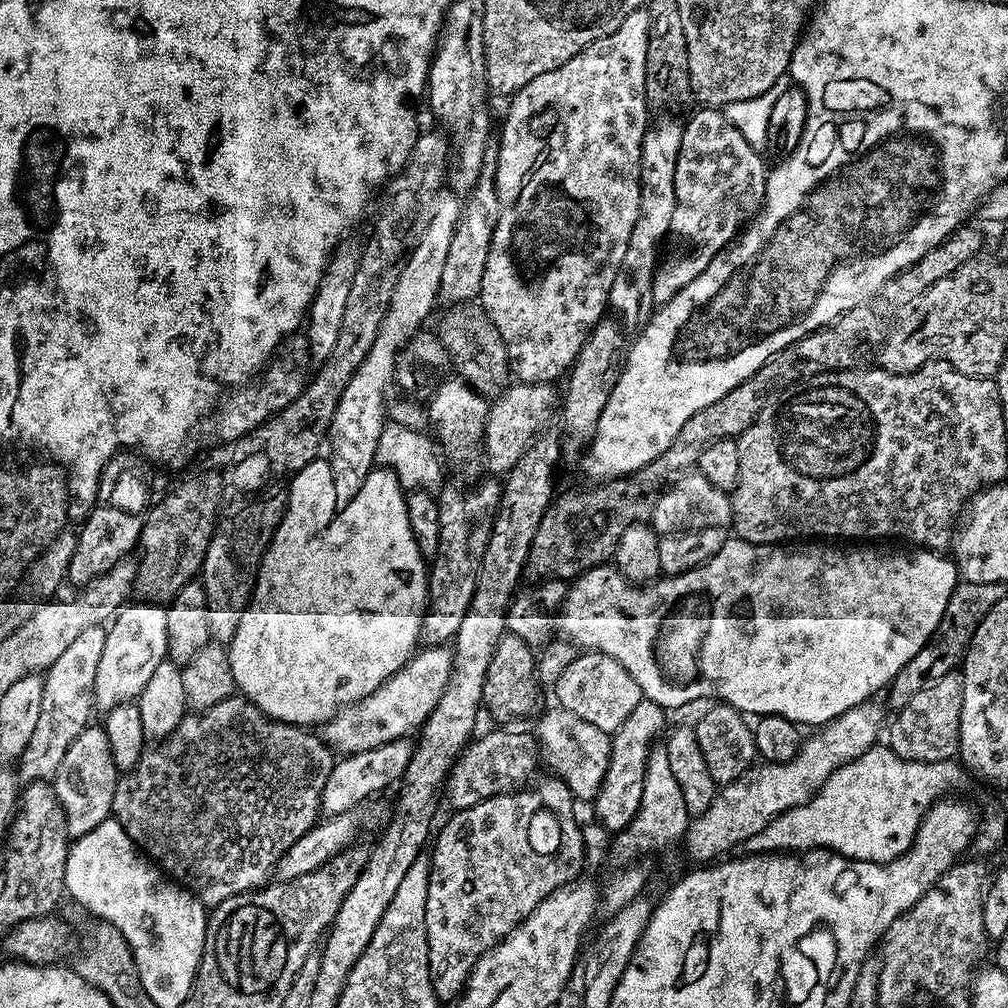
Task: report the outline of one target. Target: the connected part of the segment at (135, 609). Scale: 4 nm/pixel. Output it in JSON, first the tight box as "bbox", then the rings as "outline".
{"bbox":[94,602,168,710],"outline":[[[151,602],[129,603],[116,613],[106,628],[106,647],[98,661],[98,674],[94,682],[94,704],[97,709],[111,710],[119,704],[135,701],[150,682],[150,674],[168,654],[166,614],[159,604]]]}

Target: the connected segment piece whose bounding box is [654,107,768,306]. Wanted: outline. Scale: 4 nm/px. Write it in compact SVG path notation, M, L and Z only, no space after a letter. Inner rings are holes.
M701 107L693 114L689 120L683 121L684 129L682 130L682 146L678 150L678 162L674 166L674 218L670 218L670 230L666 247L663 249L660 263L656 266L654 274L654 305L668 304L670 298L674 298L674 294L678 294L686 286L690 286L690 282L694 282L694 278L698 278L698 274L702 274L702 270L706 270L706 266L710 266L712 259L723 252L729 244L737 239L738 233L755 217L760 211L760 206L764 202L764 187L768 185L766 175L766 167L764 168L764 160L759 151L751 148L750 143L738 132L738 130L729 122L719 107Z

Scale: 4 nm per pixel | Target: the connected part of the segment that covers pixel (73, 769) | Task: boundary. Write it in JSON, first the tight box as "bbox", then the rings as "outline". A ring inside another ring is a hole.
{"bbox":[54,726,118,837],"outline":[[[89,726],[70,742],[70,750],[62,758],[54,777],[56,798],[65,812],[69,837],[90,834],[94,826],[112,816],[114,790],[118,779],[118,769],[110,754],[110,742],[103,727]]]}

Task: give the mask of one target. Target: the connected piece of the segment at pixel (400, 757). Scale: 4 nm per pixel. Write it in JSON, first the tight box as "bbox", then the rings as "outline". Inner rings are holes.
{"bbox":[320,738,413,817],"outline":[[[401,738],[378,746],[374,750],[362,750],[337,759],[330,770],[330,778],[326,778],[326,786],[322,790],[320,811],[325,817],[342,814],[344,811],[359,809],[367,796],[388,788],[392,783],[403,781],[404,771],[412,757],[413,741]]]}

